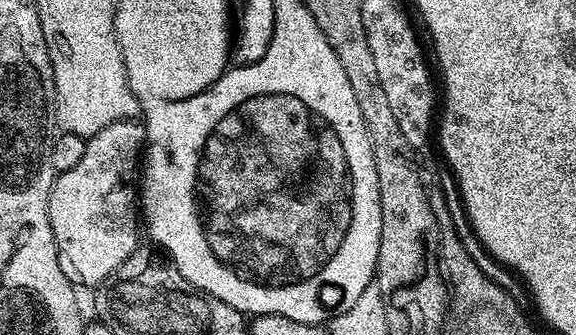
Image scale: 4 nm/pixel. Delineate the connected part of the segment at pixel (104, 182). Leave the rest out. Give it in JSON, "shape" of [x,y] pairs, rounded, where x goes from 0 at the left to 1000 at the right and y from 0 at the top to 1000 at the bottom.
{"shape":[[[238,355],[203,358],[194,364],[194,376],[181,376],[165,406],[151,415],[146,460],[139,484],[125,496],[125,507],[111,507],[94,528],[83,591],[90,710],[97,722],[101,779],[111,818],[137,851],[177,848],[243,737],[238,693],[238,681],[243,681],[243,609],[236,594],[236,540],[243,525],[243,469],[252,424],[252,367]]]}

